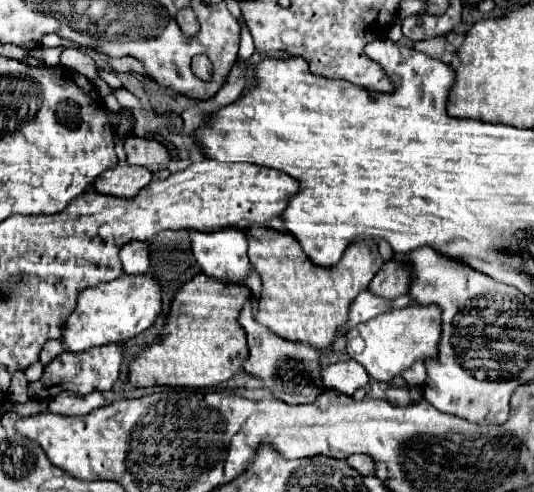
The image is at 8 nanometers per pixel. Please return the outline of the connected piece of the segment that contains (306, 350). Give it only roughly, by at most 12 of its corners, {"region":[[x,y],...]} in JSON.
{"region":[[239,316],[247,332],[245,372],[287,404],[323,390],[321,352]]}

